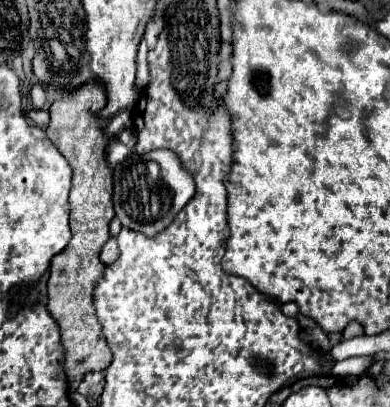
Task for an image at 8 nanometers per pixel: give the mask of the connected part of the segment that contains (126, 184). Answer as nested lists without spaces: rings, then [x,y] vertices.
[[[157,149],[151,153],[131,153],[123,163],[113,169],[113,205],[115,215],[121,219],[123,227],[141,231],[147,237],[155,237],[163,231],[175,215],[187,205],[195,193],[195,183],[191,173],[181,167],[181,161],[169,149]]]

